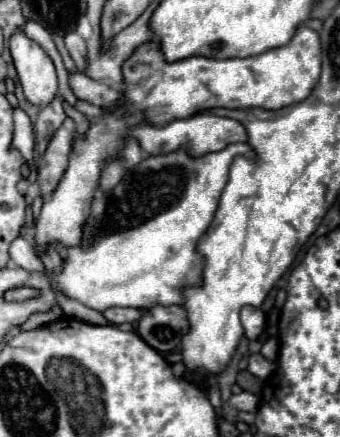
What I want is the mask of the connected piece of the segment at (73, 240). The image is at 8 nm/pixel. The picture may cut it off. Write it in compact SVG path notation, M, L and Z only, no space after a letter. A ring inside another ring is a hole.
M301 25L295 37L283 45L265 53L245 59L209 59L189 57L181 61L165 61L159 43L149 41L137 47L137 51L123 63L125 91L123 101L105 109L103 115L89 123L85 135L77 137L71 147L69 167L59 181L53 195L43 203L39 219L35 221L33 249L41 257L45 247L65 245L77 247L81 243L81 223L89 219L89 203L93 203L95 189L99 187L101 167L109 163L109 155L117 155L121 139L129 139L129 127L153 125L161 127L173 119L187 119L207 109L267 109L277 111L293 103L301 103L309 97L321 73L321 43L319 35ZM141 115L149 123L141 123Z

